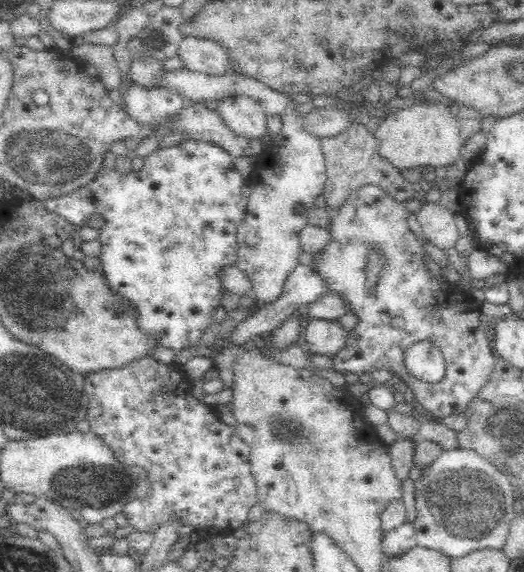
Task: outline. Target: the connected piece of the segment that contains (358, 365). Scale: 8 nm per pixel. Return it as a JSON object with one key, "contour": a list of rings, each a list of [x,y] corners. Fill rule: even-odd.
{"contour":[[[360,186],[340,206],[335,215],[330,216],[327,224],[329,242],[320,256],[309,268],[323,279],[326,292],[337,294],[347,305],[347,313],[357,316],[357,326],[347,332],[345,346],[331,357],[333,366],[339,373],[372,373],[379,369],[387,369],[404,380],[414,393],[417,402],[423,405],[435,418],[443,418],[450,414],[463,415],[468,404],[477,396],[480,388],[487,382],[496,357],[489,346],[489,338],[479,316],[482,312],[479,304],[469,292],[455,289],[452,283],[439,282],[429,275],[425,266],[425,253],[420,239],[409,229],[407,223],[409,206],[393,197],[378,186]],[[429,341],[444,356],[446,375],[436,383],[420,381],[405,366],[405,351],[415,342]]]}

